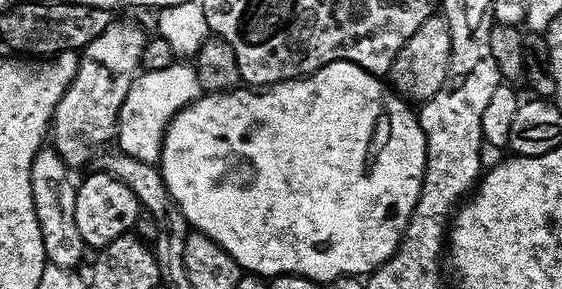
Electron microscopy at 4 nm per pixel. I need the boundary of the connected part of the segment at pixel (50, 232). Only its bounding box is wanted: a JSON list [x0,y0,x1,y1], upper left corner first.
[31,145,85,268]

